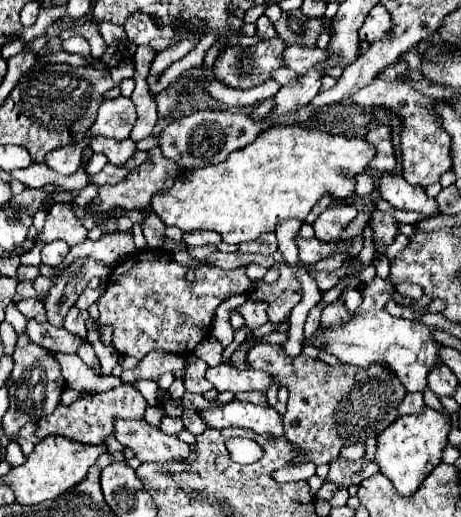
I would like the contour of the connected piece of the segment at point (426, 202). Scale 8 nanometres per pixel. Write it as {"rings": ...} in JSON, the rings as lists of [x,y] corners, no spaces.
{"rings":[[[385,174],[379,180],[377,190],[381,192],[381,196],[385,200],[389,200],[399,210],[415,210],[415,212],[423,212],[425,216],[435,216],[439,212],[437,202],[427,198],[425,190],[421,186],[411,186],[401,176]]]}

